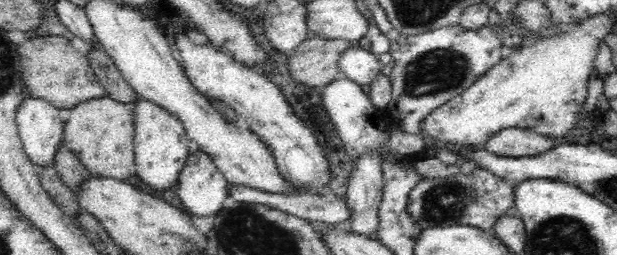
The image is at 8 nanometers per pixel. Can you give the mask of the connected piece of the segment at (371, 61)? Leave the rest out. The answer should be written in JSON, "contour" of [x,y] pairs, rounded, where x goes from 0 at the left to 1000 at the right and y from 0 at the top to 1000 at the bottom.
{"contour":[[[572,173],[549,243],[554,294],[583,325],[596,333],[618,286],[621,247],[603,200],[595,200]]]}

